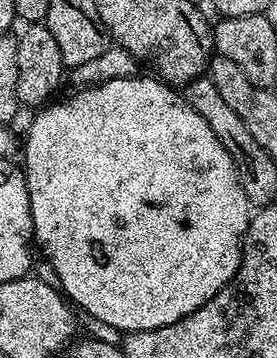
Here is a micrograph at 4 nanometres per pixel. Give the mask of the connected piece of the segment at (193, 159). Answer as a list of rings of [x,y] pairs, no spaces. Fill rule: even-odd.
[[[135,74],[128,78],[116,78],[103,84],[83,87],[81,90],[75,91],[78,92],[75,96],[70,96],[67,100],[60,101],[59,104],[51,103],[49,106],[43,107],[39,111],[43,112],[31,122],[30,133],[24,136],[24,156],[26,152],[24,171],[26,174],[28,194],[30,195],[30,213],[32,214],[32,222],[34,223],[34,240],[36,241],[37,247],[39,244],[46,251],[46,256],[50,259],[49,267],[58,275],[57,287],[64,293],[65,299],[75,309],[81,310],[83,308],[83,313],[86,316],[96,318],[100,322],[108,322],[108,326],[112,326],[123,334],[147,332],[148,330],[156,330],[160,326],[168,326],[172,322],[176,322],[180,318],[192,314],[200,306],[204,306],[204,302],[208,302],[216,295],[234,277],[236,270],[240,266],[240,262],[242,261],[242,241],[246,238],[246,231],[250,225],[250,217],[252,215],[252,209],[248,202],[248,194],[244,194],[244,186],[240,186],[240,174],[232,162],[232,154],[228,154],[228,150],[224,150],[220,138],[216,138],[216,134],[212,134],[212,126],[208,126],[208,122],[204,122],[204,118],[200,118],[200,114],[196,114],[196,110],[192,110],[192,106],[188,106],[185,95],[181,91],[175,90],[171,85],[157,78],[147,76]]]

